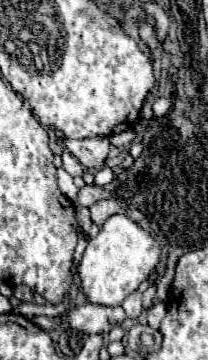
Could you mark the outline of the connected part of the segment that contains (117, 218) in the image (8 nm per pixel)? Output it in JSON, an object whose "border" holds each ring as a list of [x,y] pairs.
{"border":[[[111,215],[95,239],[87,245],[79,263],[81,289],[91,303],[99,305],[121,305],[155,269],[161,259],[159,243],[139,223],[127,215]]]}

